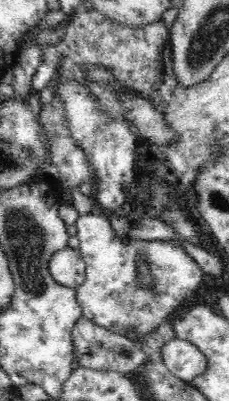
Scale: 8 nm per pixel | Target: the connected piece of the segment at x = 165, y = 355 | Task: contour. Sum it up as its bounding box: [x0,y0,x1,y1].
[162,337,208,383]

